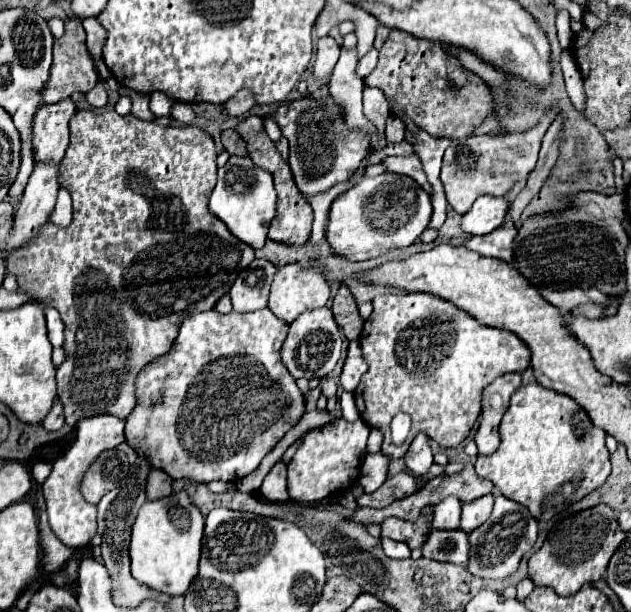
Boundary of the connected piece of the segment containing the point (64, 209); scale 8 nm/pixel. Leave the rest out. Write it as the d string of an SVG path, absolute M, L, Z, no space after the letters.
M59 189L59 195L57 195L57 205L53 209L53 215L51 215L51 221L61 225L61 227L67 227L71 223L71 217L73 217L73 207L71 207L71 195L65 191L65 189Z

